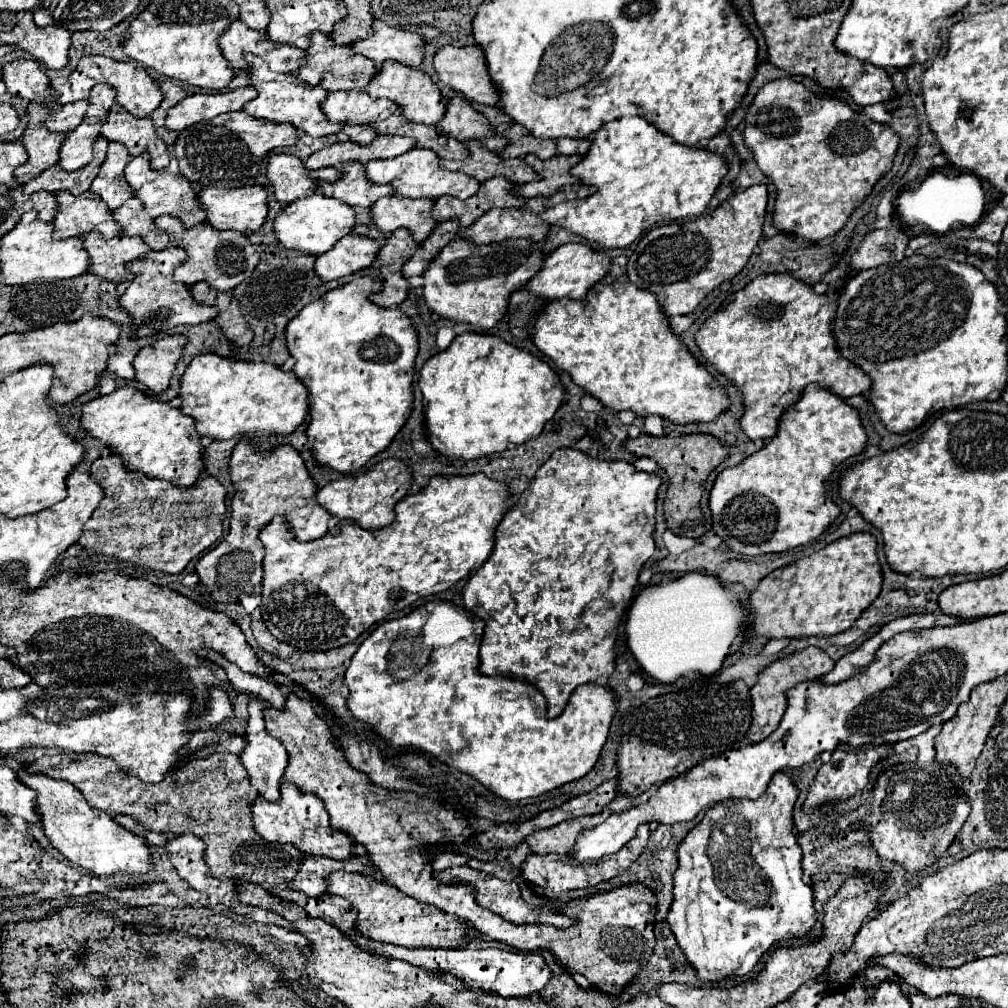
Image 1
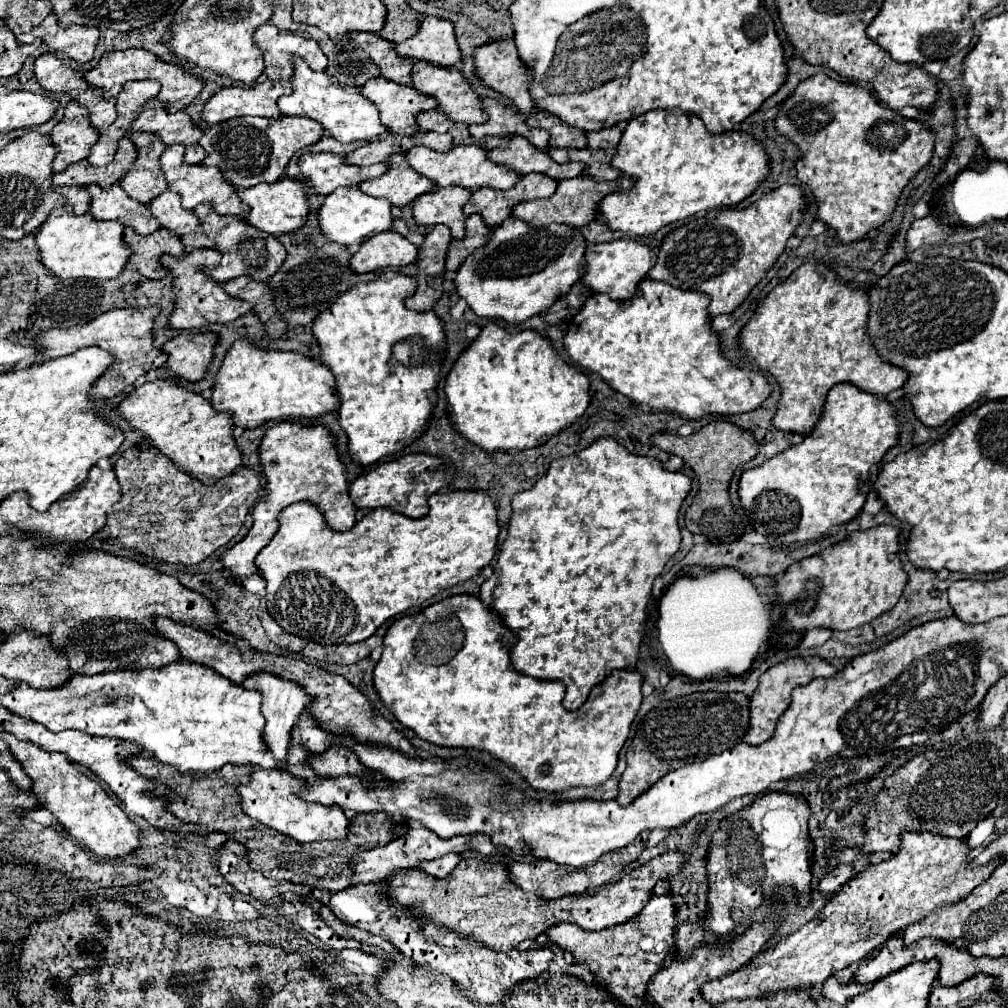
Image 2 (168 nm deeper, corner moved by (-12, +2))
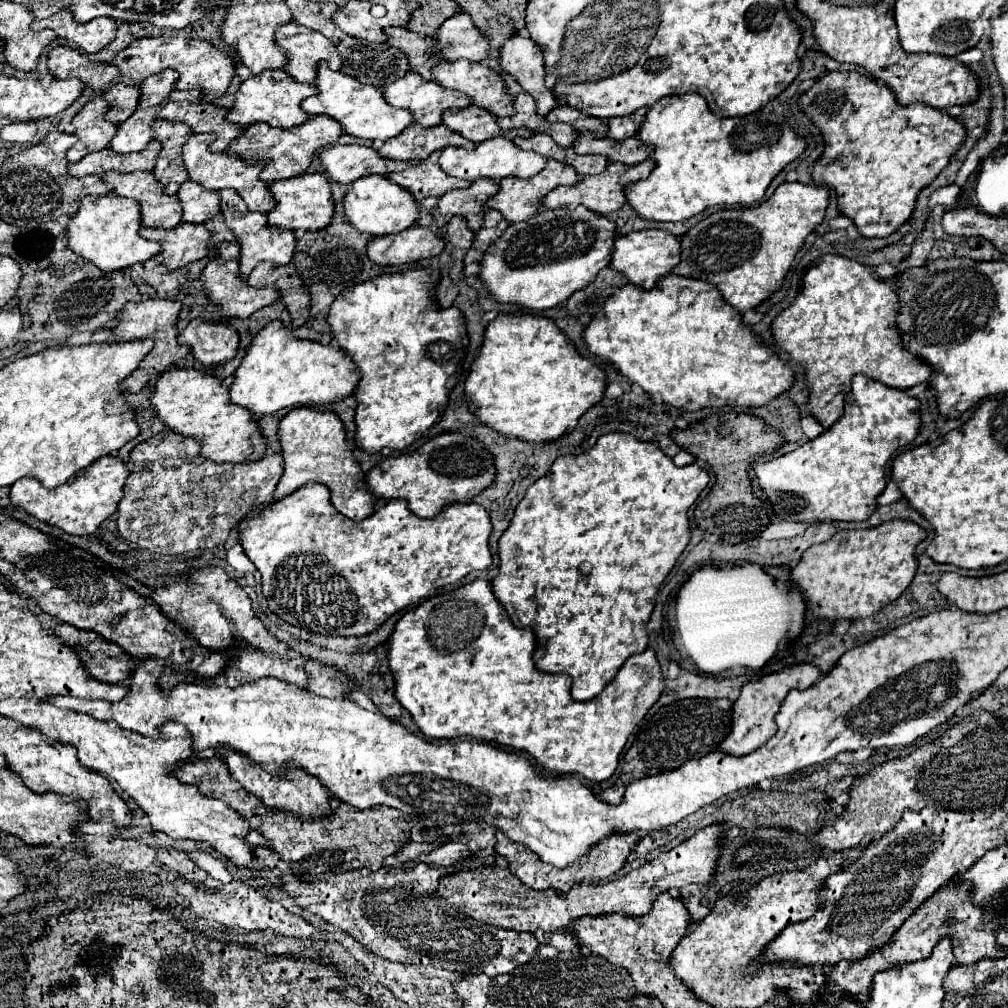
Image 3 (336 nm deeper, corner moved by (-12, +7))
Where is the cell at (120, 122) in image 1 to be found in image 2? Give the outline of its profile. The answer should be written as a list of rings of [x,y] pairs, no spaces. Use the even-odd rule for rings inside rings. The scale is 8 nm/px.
[[[156,99],[146,103],[142,113],[132,121],[128,133],[136,133],[136,131],[154,133],[158,139],[162,139],[164,145],[172,145],[172,143],[184,145],[186,163],[200,163],[204,159],[204,149],[200,149],[198,145],[202,131],[192,123],[192,119],[184,111],[166,113],[164,105]]]

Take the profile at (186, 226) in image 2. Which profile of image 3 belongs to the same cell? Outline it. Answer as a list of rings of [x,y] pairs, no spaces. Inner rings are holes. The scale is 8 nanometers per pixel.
[[[184,182],[178,198],[182,202],[184,208],[184,222],[192,222],[192,224],[202,224],[206,220],[212,220],[214,216],[220,214],[220,192],[218,190],[206,190],[200,188],[198,182]]]

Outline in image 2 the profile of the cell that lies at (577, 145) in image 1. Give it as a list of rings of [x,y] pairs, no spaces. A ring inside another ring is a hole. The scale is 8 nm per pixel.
[[[614,125],[614,127],[604,129],[604,131],[586,133],[586,139],[588,139],[590,149],[614,149],[620,141],[620,135],[622,135],[622,129],[618,129]]]

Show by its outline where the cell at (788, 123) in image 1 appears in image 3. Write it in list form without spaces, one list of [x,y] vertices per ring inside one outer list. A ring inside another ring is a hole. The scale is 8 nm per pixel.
[[[828,72],[800,98],[800,108],[822,130],[826,140],[824,154],[812,174],[814,182],[836,190],[838,210],[852,218],[860,234],[866,238],[886,238],[910,220],[920,190],[934,182],[966,140],[964,124],[944,110],[930,108],[922,102],[902,108],[886,84],[878,84],[874,78],[858,72]]]

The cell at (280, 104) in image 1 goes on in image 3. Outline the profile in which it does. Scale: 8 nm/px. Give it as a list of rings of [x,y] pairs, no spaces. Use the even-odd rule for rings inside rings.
[[[320,64],[318,78],[314,84],[318,86],[318,94],[304,100],[304,104],[302,104],[304,112],[308,112],[310,116],[316,116],[316,114],[330,116],[336,122],[340,122],[342,128],[352,136],[358,136],[364,140],[386,142],[386,140],[398,136],[406,126],[410,126],[414,122],[412,112],[406,108],[390,106],[380,88],[370,86],[370,84],[362,84],[356,78],[346,76],[342,72],[332,72],[324,64]]]

